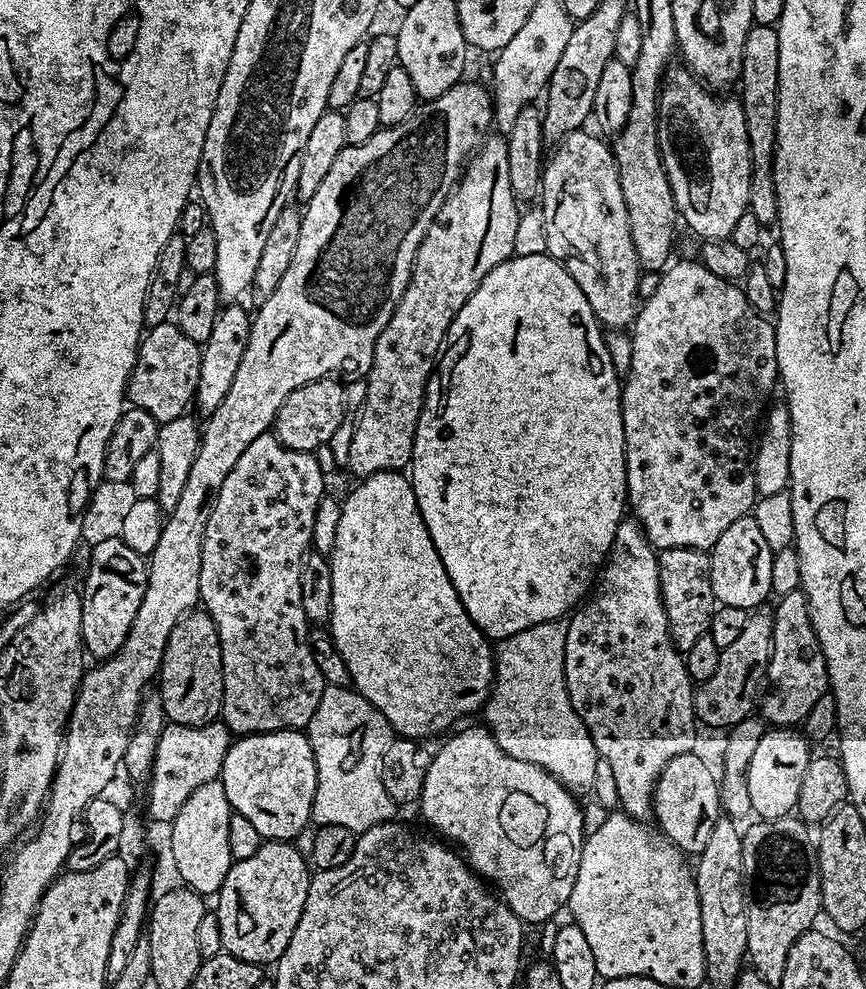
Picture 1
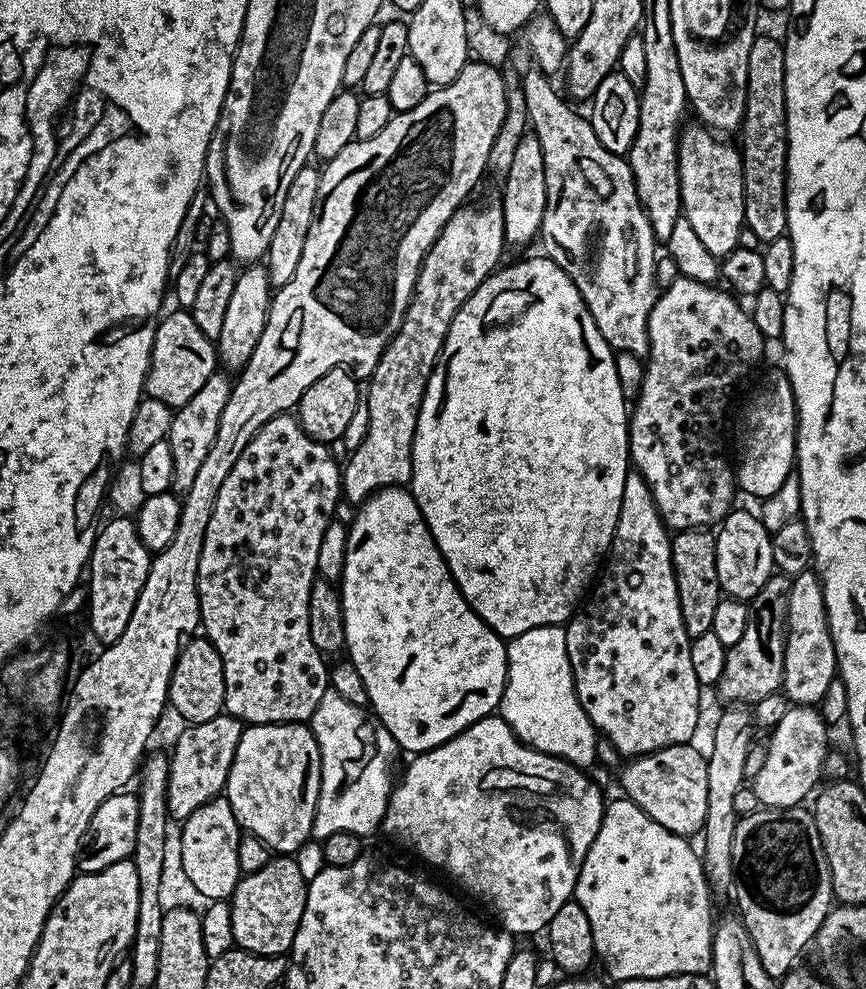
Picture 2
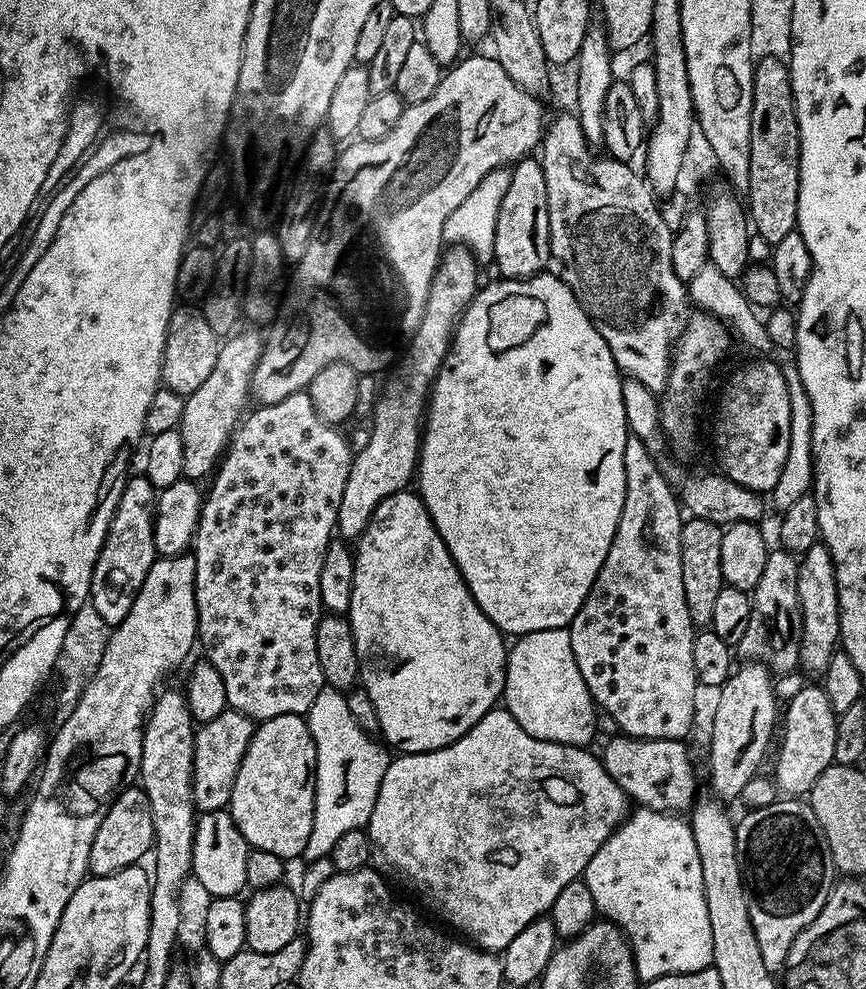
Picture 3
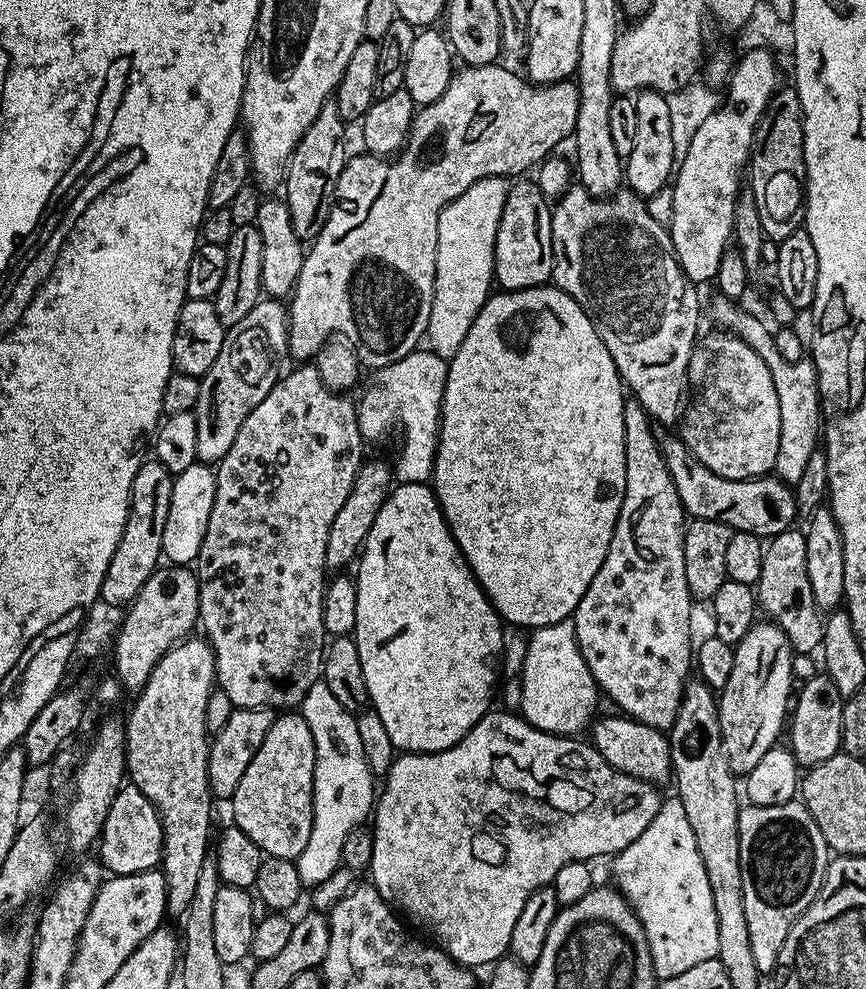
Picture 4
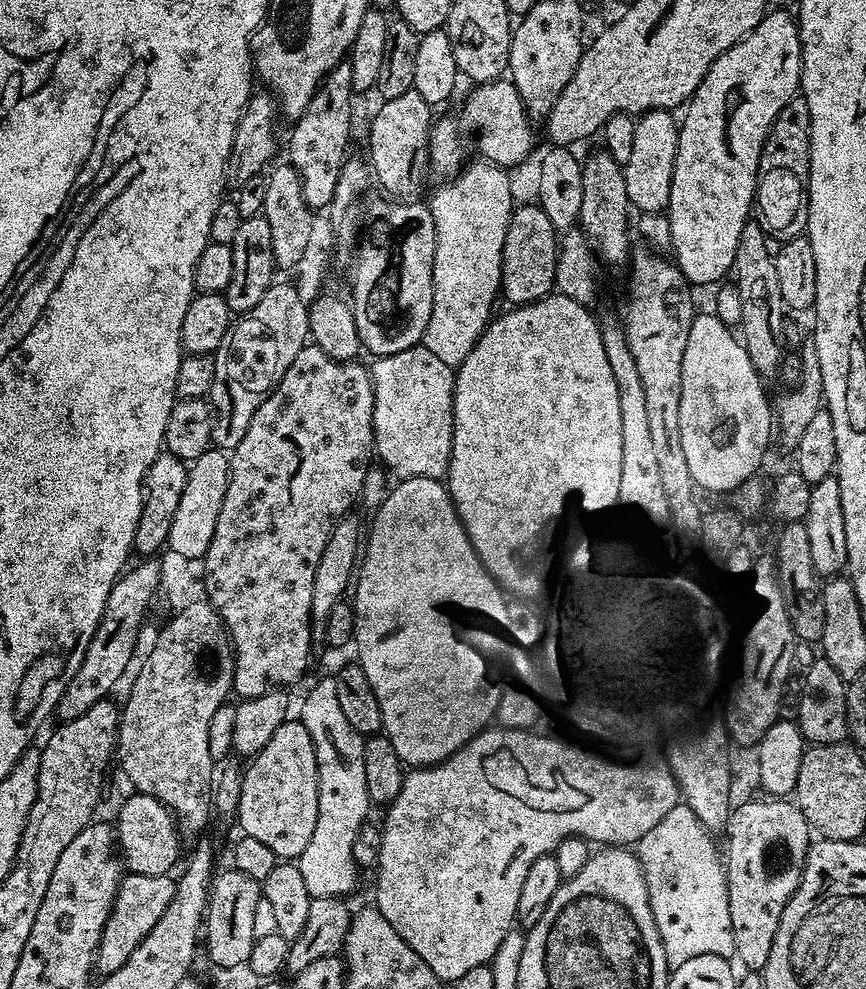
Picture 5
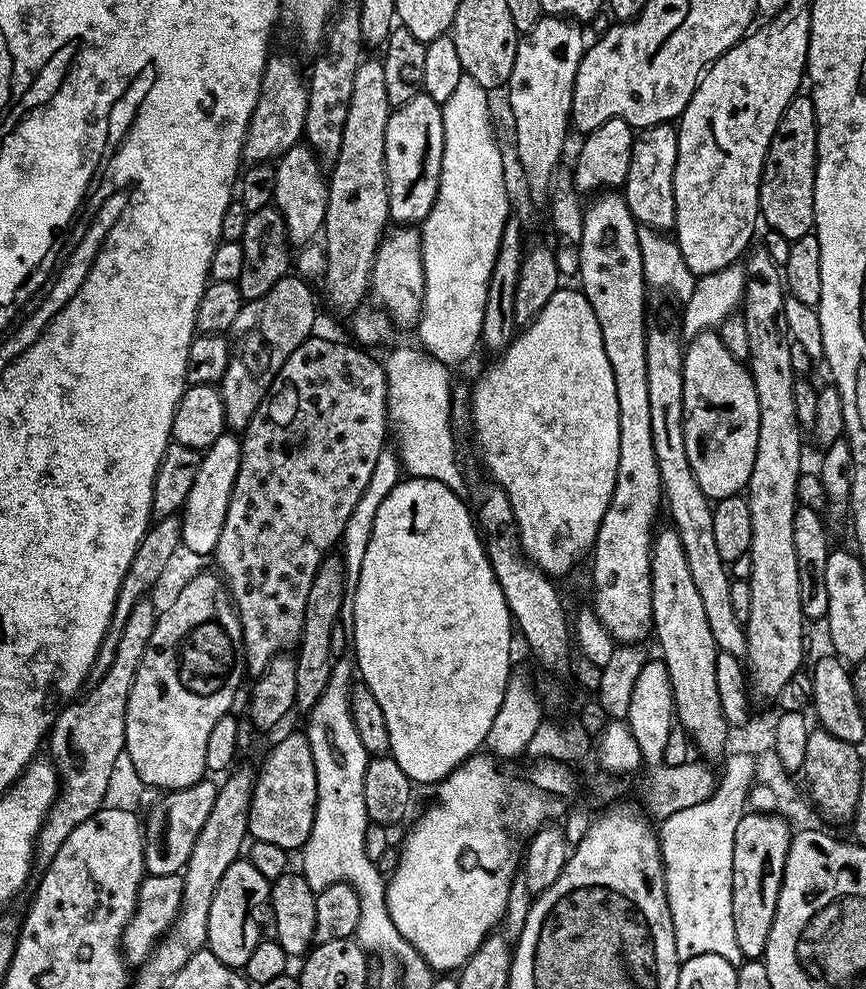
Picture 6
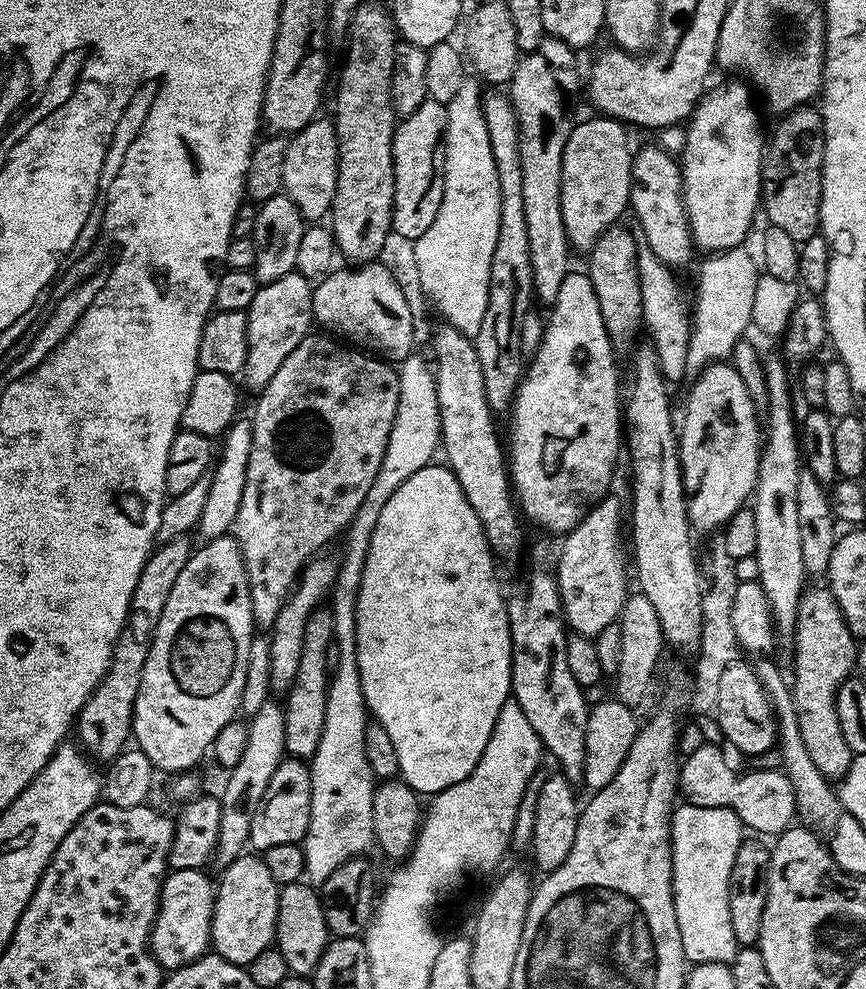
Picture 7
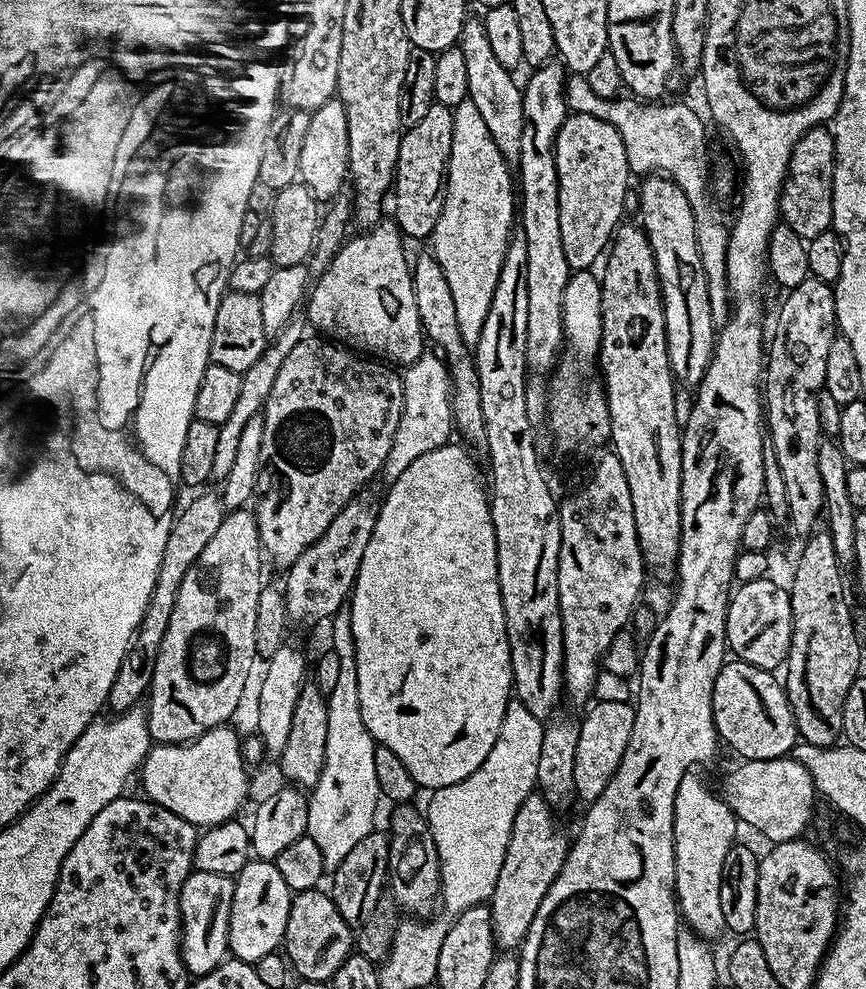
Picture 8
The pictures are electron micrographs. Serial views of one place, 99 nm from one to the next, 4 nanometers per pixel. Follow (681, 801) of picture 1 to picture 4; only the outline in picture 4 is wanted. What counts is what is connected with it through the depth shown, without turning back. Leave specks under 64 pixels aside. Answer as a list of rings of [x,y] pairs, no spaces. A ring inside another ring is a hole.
[[[600,716],[590,728],[593,747],[619,772],[630,774],[648,783],[663,784],[672,776],[672,754],[669,737],[661,730],[639,723],[631,717]]]

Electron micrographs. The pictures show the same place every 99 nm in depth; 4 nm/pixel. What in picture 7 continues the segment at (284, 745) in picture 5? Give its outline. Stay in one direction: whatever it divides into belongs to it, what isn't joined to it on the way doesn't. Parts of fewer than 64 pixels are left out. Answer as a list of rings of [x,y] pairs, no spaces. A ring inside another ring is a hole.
[[[295,758],[284,759],[278,770],[274,770],[274,778],[270,778],[270,786],[266,786],[266,794],[254,814],[248,835],[249,845],[263,854],[270,846],[282,846],[285,842],[300,844],[308,832],[308,823],[312,821],[311,809],[312,774],[309,765]]]

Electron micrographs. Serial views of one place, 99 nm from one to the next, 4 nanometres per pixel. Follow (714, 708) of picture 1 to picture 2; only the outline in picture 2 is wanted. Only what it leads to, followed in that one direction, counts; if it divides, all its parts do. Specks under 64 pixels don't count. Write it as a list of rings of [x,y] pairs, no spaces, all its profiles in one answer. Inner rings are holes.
[[[774,574],[750,601],[746,630],[742,638],[738,638],[738,642],[728,649],[726,666],[722,666],[722,678],[714,685],[714,692],[728,700],[724,702],[729,705],[754,706],[762,702],[762,698],[781,691],[784,679],[784,635],[788,632],[786,610],[791,585],[789,577]]]

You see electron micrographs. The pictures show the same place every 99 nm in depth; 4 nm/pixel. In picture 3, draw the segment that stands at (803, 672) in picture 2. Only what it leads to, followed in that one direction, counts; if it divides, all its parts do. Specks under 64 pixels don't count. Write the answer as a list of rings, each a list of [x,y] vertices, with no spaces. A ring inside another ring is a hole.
[[[822,542],[810,546],[810,550],[806,550],[803,556],[799,557],[799,562],[798,602],[802,614],[799,667],[808,674],[811,672],[822,674],[840,643],[840,607],[836,571],[830,558],[830,550]]]

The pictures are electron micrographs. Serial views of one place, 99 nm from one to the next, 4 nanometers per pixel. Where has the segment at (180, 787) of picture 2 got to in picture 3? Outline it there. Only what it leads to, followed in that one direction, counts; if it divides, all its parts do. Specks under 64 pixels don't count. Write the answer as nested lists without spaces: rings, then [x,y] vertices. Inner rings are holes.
[[[225,710],[218,718],[203,721],[196,728],[196,753],[192,763],[192,790],[195,807],[200,812],[219,812],[232,803],[238,766],[250,746],[256,724],[246,714]]]

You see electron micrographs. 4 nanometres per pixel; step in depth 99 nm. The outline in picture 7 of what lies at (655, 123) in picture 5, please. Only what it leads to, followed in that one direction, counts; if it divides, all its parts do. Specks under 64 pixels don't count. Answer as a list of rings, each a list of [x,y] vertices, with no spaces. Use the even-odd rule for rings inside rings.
[[[659,143],[646,145],[632,157],[630,212],[636,215],[636,220],[640,223],[639,235],[643,243],[648,244],[650,250],[662,258],[662,262],[669,264],[673,270],[680,270],[694,253],[691,226],[688,225],[684,211],[681,161],[660,147]]]

